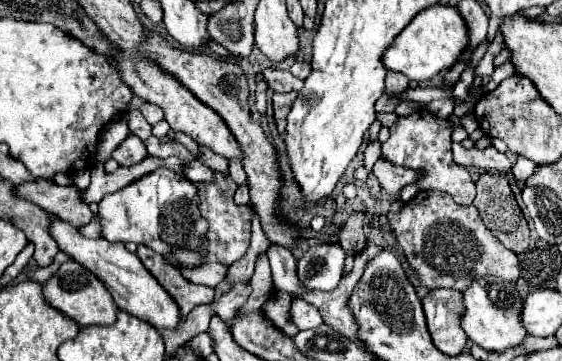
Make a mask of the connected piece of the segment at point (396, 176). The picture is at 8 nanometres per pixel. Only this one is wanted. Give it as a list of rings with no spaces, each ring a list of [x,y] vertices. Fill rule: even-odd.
[[[378,159],[376,165],[374,165],[374,169],[372,169],[372,173],[380,181],[382,189],[386,189],[396,201],[400,201],[400,189],[402,187],[406,187],[410,183],[416,183],[420,179],[420,171],[392,165],[386,159]]]

